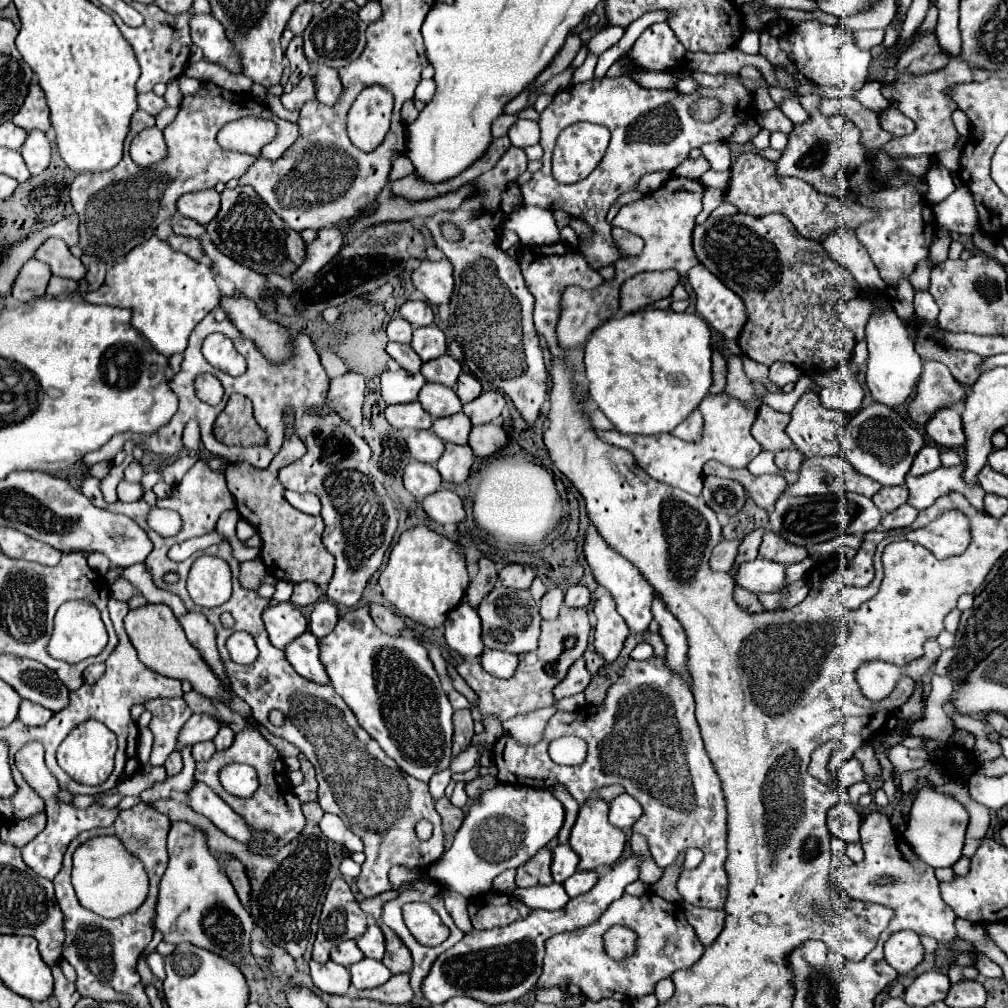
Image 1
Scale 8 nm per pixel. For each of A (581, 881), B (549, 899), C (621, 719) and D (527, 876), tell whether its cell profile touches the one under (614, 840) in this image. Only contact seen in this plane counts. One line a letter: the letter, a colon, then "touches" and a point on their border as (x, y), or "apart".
A: touches (588, 869)
B: apart
C: touches (586, 798)
D: apart

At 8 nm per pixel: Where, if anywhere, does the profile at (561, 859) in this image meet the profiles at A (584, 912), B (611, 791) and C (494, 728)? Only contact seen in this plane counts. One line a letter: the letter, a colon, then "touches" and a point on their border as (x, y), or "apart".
A: apart
B: apart
C: apart

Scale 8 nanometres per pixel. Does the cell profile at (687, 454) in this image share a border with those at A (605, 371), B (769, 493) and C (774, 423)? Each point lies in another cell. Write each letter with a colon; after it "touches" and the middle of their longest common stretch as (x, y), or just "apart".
A: touches (642, 435)
B: touches (721, 462)
C: touches (752, 434)

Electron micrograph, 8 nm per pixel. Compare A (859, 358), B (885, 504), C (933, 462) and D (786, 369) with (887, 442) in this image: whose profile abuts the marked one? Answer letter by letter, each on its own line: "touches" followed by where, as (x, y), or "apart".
A: apart
B: touches (894, 485)
C: touches (914, 457)
D: apart

